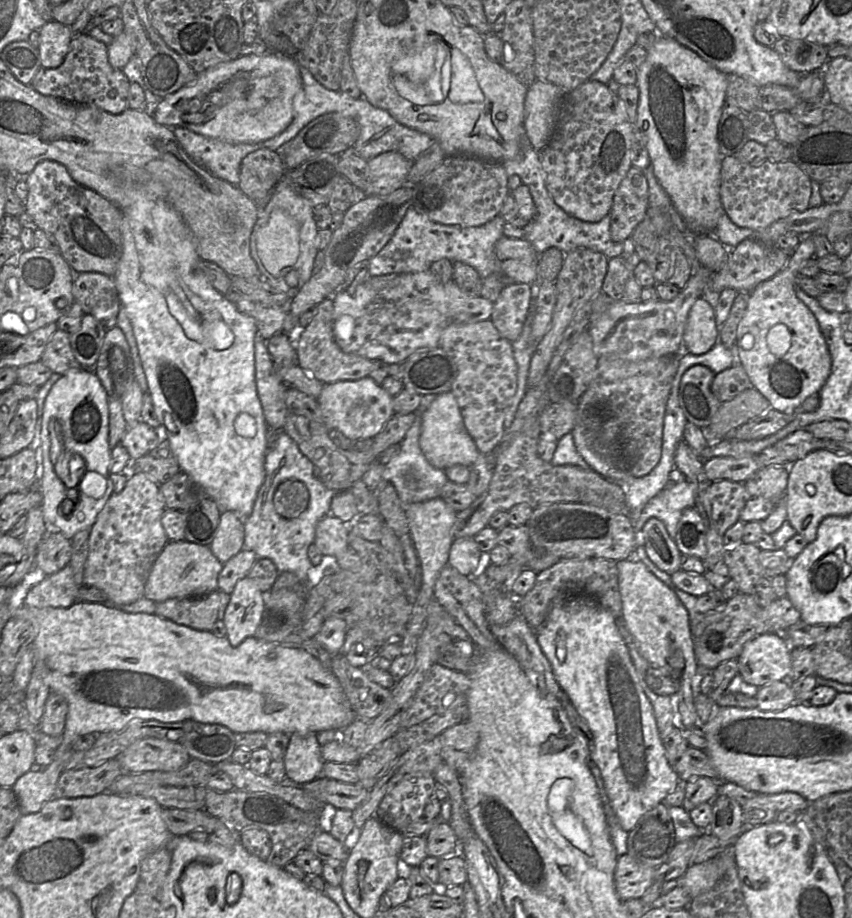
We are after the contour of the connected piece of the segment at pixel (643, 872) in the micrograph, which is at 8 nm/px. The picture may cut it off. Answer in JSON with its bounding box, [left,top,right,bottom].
[614,854,656,899]

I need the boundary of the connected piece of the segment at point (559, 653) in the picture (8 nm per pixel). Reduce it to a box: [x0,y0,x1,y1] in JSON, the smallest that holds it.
[536,596,680,833]

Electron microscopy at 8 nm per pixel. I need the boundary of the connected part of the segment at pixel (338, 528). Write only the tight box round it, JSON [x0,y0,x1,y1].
[314,514,350,557]

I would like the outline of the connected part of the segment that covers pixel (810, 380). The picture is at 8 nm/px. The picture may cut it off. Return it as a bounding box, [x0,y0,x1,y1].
[736,235,832,413]

